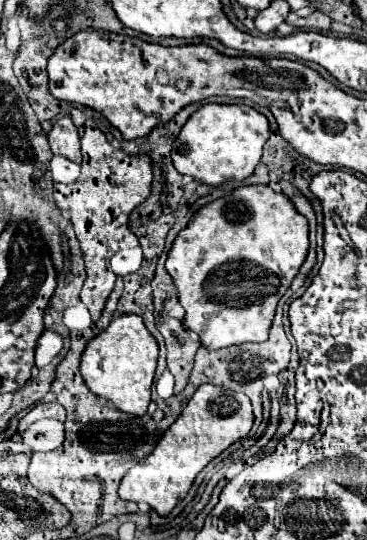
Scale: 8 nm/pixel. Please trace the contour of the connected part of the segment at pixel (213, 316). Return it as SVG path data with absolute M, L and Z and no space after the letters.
M269 185L237 187L229 195L201 207L191 217L189 225L179 231L165 261L165 269L179 295L179 303L185 309L183 325L197 333L201 345L207 349L221 349L245 341L265 341L277 303L307 257L307 235L307 219L297 213L287 195L273 191Z

